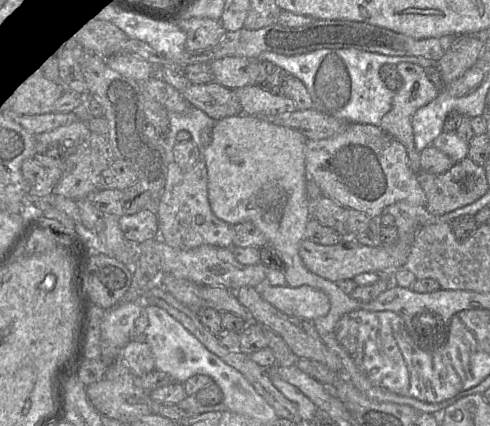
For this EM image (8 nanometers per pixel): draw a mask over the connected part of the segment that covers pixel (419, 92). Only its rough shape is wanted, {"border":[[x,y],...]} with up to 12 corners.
{"border":[[396,64],[402,87],[379,127],[400,141],[420,172],[412,118],[438,89],[418,64]]}

